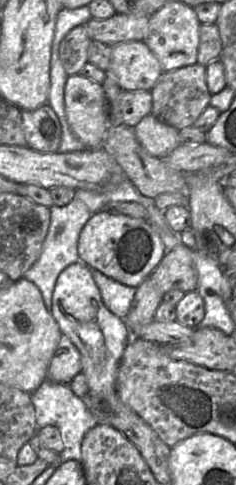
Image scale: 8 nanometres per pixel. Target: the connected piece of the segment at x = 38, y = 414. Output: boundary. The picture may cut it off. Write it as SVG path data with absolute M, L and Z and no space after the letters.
M48 380L30 394L35 409L36 425L38 428L53 425L60 429L64 449L60 452L60 463L68 460L81 461L81 443L84 435L98 424L93 414L85 405L84 399L76 396L67 384L53 383Z

